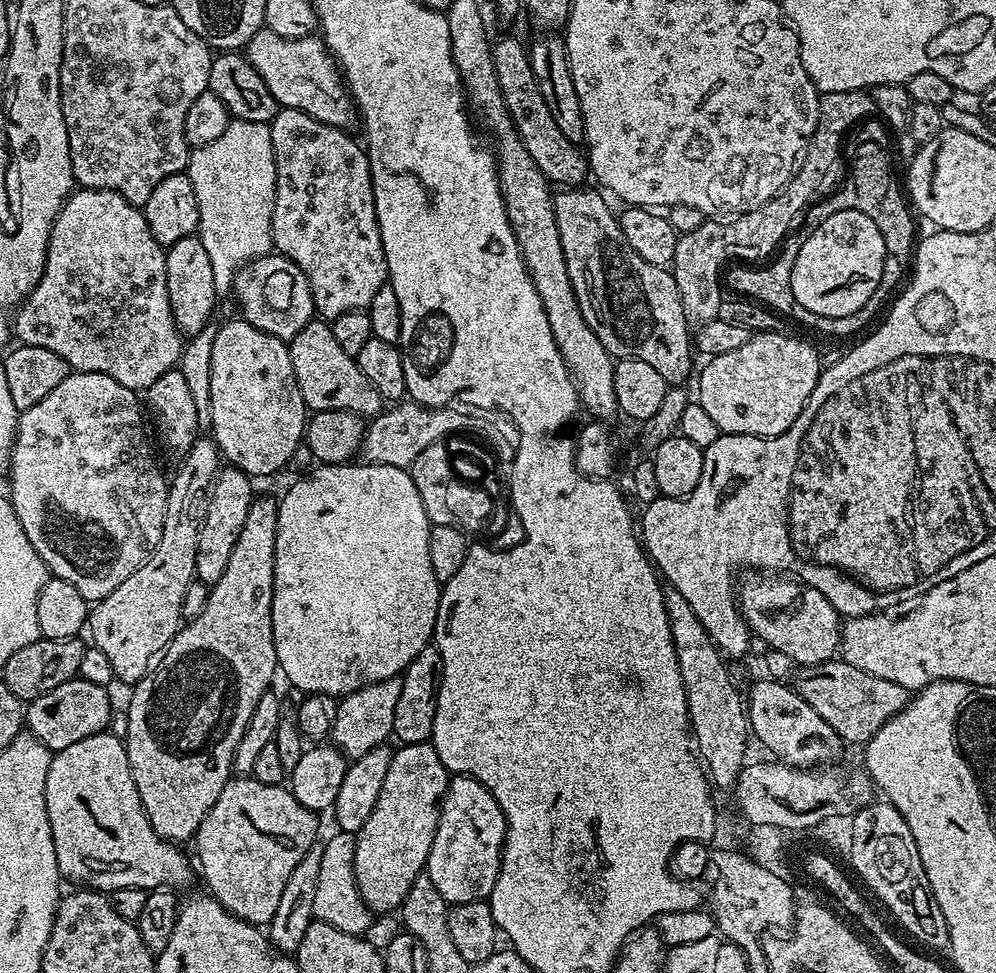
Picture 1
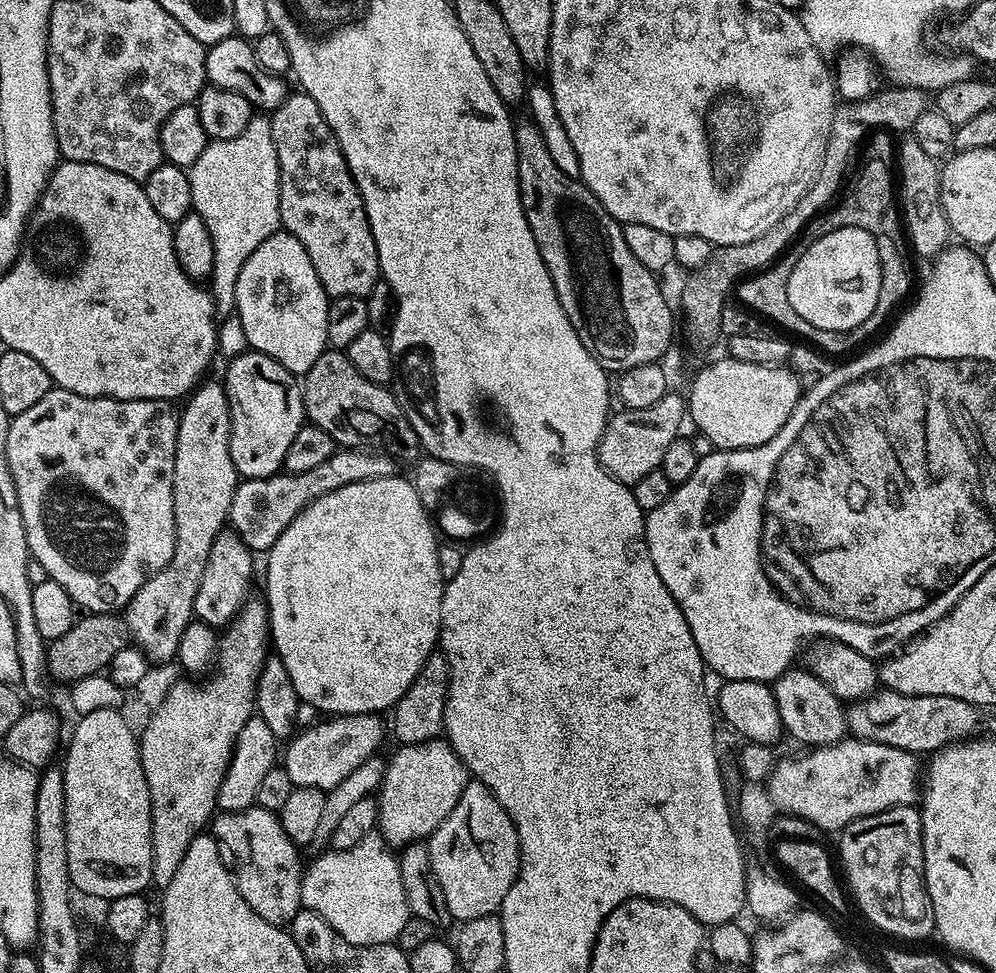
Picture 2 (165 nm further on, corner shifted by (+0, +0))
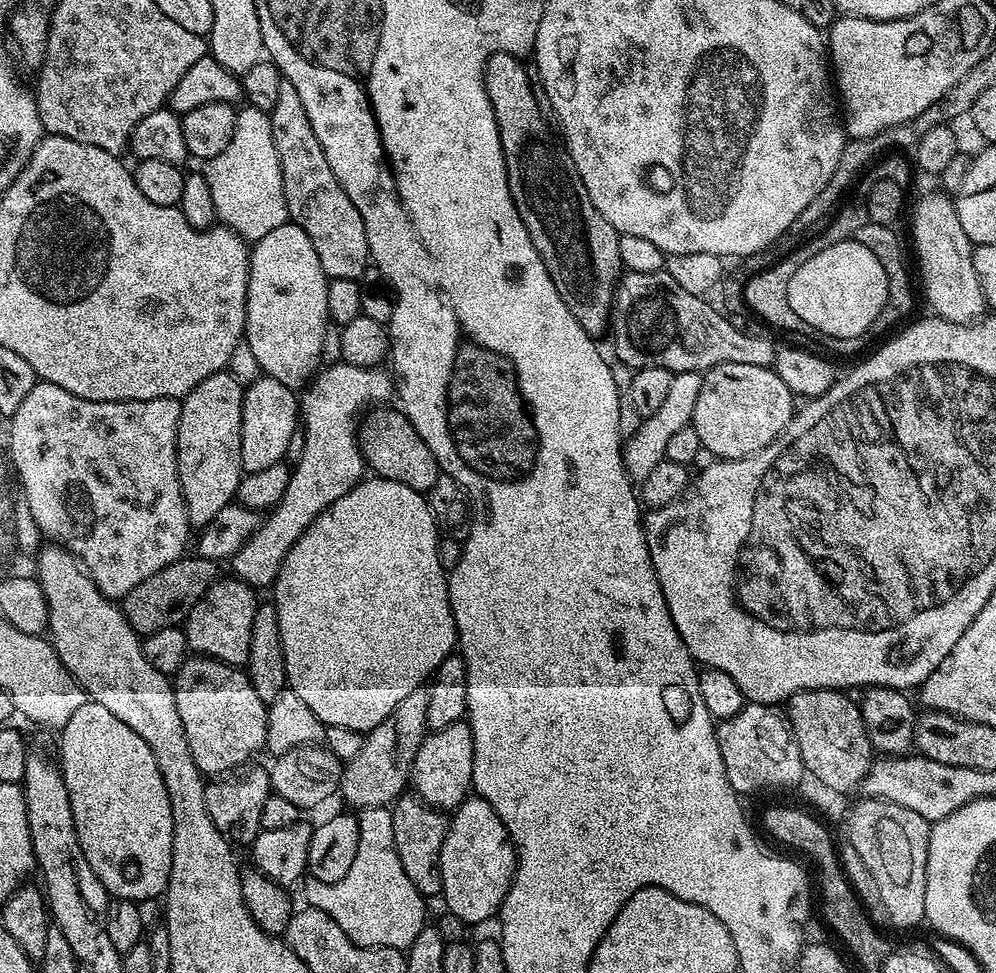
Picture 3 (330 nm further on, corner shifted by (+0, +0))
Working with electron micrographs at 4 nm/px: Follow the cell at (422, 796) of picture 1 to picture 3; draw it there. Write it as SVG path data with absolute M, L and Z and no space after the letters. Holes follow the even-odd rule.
M463 719L454 722L454 726L450 726L446 730L429 731L428 735L425 736L422 746L418 746L418 754L414 758L410 788L415 795L419 796L427 804L431 804L433 808L455 810L460 807L462 801L469 799L473 770L474 738L467 719Z

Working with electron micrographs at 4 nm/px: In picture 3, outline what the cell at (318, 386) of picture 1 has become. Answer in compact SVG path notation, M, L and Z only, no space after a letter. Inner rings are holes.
M380 406L363 417L358 428L360 453L364 456L365 465L371 471L373 468L376 471L373 473L379 479L402 482L402 486L410 486L410 490L426 494L442 474L440 463L434 458L434 454L430 454L430 446L422 442L418 430L414 430L403 411L393 408Z

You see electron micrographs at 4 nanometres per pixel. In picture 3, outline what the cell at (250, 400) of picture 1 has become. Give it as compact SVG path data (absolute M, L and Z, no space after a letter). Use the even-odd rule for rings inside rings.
M260 374L257 377L244 390L240 431L240 463L244 472L266 470L266 466L281 463L292 444L292 435L298 432L297 393L272 376Z

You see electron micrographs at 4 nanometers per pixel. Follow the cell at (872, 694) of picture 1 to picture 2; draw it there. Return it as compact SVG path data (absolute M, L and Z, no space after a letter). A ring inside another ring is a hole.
M877 690L871 696L863 696L847 705L847 731L858 740L898 746L898 750L917 754L931 754L945 744L963 742L979 733L976 731L980 728L980 712L977 705L962 698L911 696Z

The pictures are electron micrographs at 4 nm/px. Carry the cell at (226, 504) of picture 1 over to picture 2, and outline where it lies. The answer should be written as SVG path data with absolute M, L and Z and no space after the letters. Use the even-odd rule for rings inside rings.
M225 530L218 534L218 538L214 538L214 546L210 546L210 558L206 558L206 570L202 570L202 582L198 582L198 594L194 594L192 611L195 619L220 630L235 618L250 596L248 587L252 584L252 559L252 549L242 542L242 538L238 538L236 532Z

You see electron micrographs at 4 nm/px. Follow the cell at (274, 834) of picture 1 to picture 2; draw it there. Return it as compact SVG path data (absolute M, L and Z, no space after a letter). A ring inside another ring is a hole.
M255 806L237 812L220 812L211 821L211 835L220 845L220 857L232 869L242 898L266 922L281 926L291 925L302 907L300 903L300 878L302 860L295 844L282 830L277 813Z

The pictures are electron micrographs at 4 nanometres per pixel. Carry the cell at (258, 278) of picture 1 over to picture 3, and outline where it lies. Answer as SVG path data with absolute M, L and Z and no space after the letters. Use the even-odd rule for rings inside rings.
M291 222L255 241L248 261L246 348L248 344L263 375L274 377L287 388L303 389L321 367L324 331L330 328L326 306L329 277L322 270L322 262L318 262L318 253L310 238L306 238L306 230Z

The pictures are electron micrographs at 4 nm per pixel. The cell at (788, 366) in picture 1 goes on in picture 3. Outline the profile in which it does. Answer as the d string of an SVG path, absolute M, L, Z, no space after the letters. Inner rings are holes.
M719 364L703 373L702 394L694 406L691 428L698 430L700 447L705 453L713 452L713 457L721 460L737 460L754 454L783 434L784 428L792 421L794 411L791 408L792 391L778 378L772 368L746 366L745 364Z

